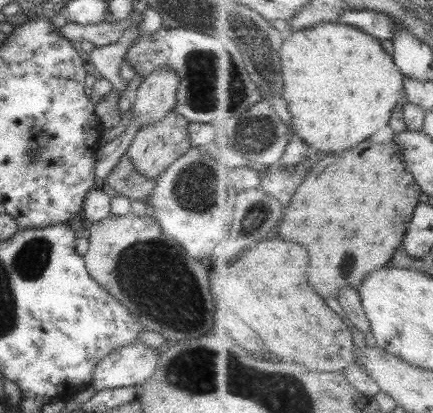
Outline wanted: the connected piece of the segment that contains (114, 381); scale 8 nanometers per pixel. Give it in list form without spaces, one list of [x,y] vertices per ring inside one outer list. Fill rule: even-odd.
[[[136,341],[100,359],[90,382],[96,391],[142,385],[156,370],[160,350]]]

